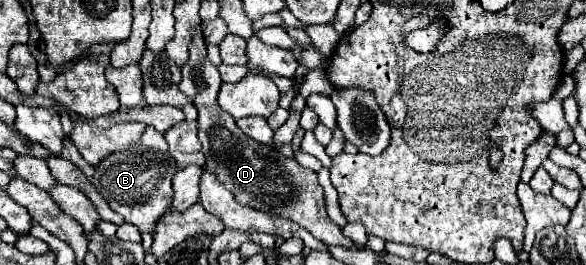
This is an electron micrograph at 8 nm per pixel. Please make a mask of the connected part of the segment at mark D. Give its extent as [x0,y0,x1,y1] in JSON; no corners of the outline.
[180,26,358,248]

